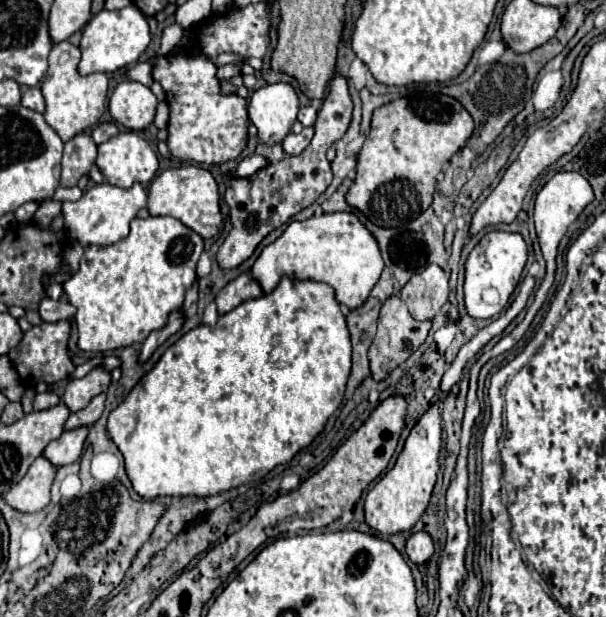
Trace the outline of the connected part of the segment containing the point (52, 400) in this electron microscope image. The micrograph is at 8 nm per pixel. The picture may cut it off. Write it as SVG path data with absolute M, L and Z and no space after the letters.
M44 392L44 394L36 394L32 404L34 404L34 410L48 410L52 406L58 406L60 398L54 392Z

